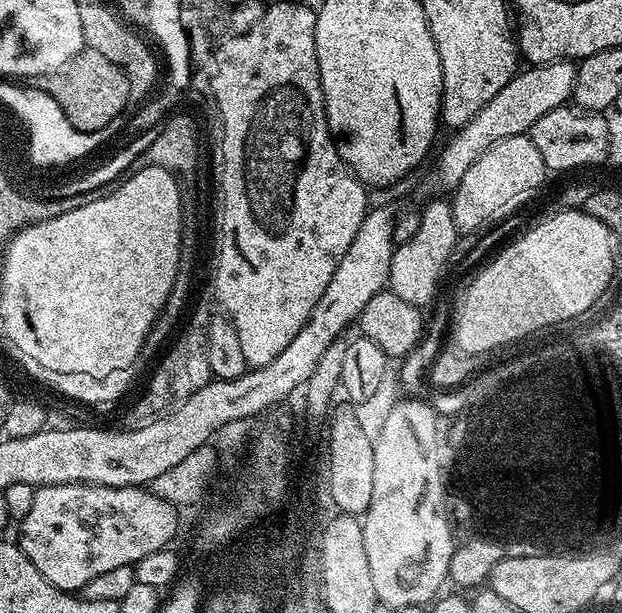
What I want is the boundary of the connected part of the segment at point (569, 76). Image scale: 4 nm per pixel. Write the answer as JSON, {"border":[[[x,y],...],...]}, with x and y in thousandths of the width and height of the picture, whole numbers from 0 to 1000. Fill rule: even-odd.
{"border":[[[913,96],[897,101],[863,104],[839,113],[814,142],[805,144],[733,219],[707,248],[696,281],[690,282],[677,300],[677,310],[690,320],[719,320],[735,310],[744,285],[783,248],[791,235],[805,227],[849,217],[868,189],[892,176],[910,171],[921,158],[926,106]]]}

